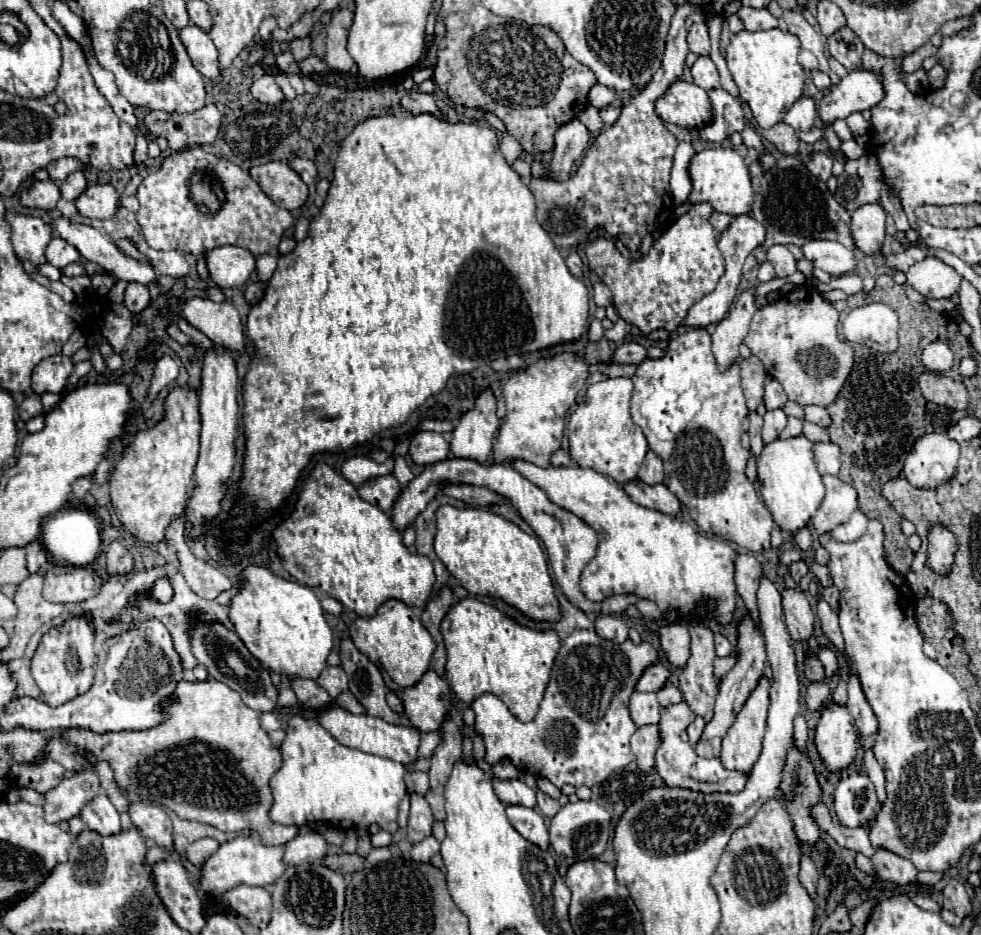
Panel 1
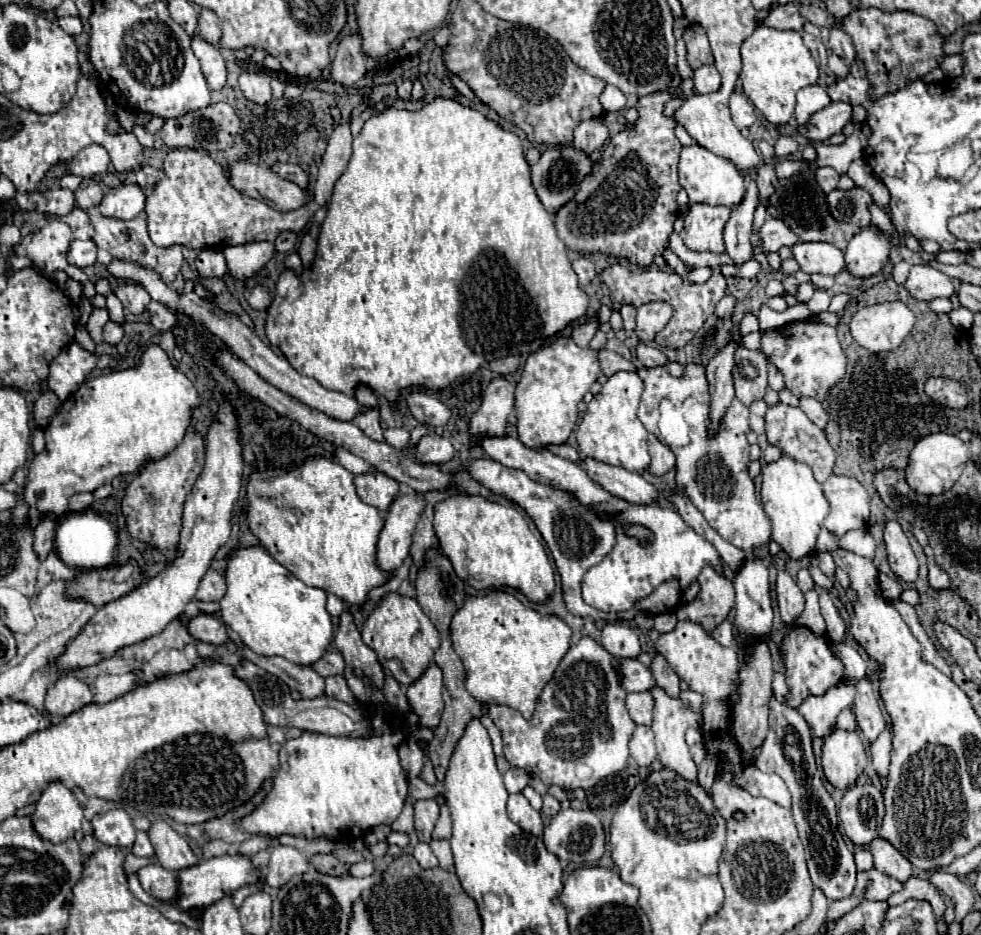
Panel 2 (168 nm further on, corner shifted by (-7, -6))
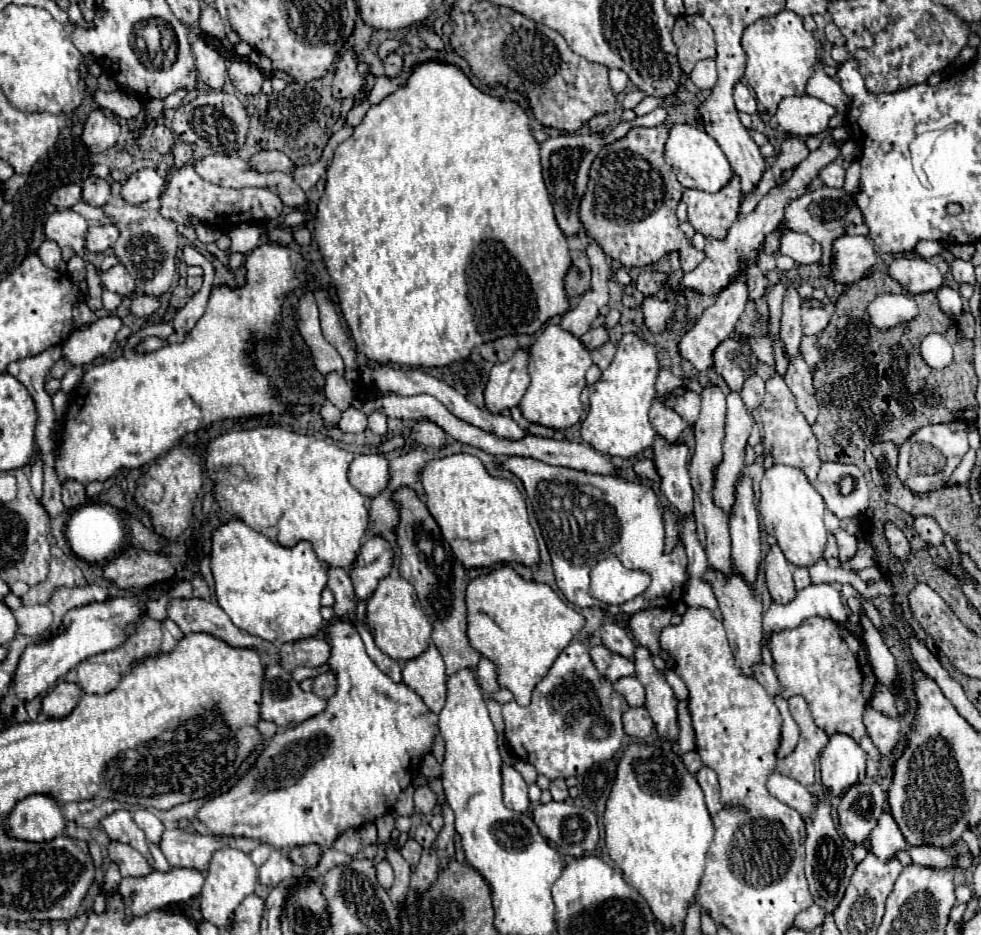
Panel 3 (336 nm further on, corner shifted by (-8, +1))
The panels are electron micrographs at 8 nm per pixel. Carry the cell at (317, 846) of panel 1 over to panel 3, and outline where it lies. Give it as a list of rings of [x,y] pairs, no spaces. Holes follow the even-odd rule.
[[[273,851],[269,859],[259,867],[257,881],[269,887],[275,887],[283,877],[291,877],[295,873],[295,865],[291,865],[289,857],[283,851]]]

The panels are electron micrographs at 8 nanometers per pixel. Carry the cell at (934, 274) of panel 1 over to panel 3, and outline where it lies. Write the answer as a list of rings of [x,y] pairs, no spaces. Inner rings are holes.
[[[899,257],[889,265],[889,275],[907,291],[907,293],[927,293],[937,291],[943,283],[943,275],[939,273],[935,263],[929,263],[923,257]]]

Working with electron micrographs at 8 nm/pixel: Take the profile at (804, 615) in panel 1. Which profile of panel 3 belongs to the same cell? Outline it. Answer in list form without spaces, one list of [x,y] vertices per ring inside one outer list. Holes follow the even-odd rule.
[[[773,545],[769,553],[763,559],[765,563],[765,585],[773,597],[775,603],[787,603],[791,597],[795,597],[795,585],[793,585],[793,573],[791,565],[785,559],[783,551]]]

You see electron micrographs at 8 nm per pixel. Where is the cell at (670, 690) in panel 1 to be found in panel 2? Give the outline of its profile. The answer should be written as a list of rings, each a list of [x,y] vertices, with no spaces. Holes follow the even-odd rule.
[[[656,654],[656,658],[652,660],[652,670],[654,670],[654,678],[656,684],[672,698],[680,698],[680,678],[676,676],[676,672],[666,664],[666,660],[662,656]]]

